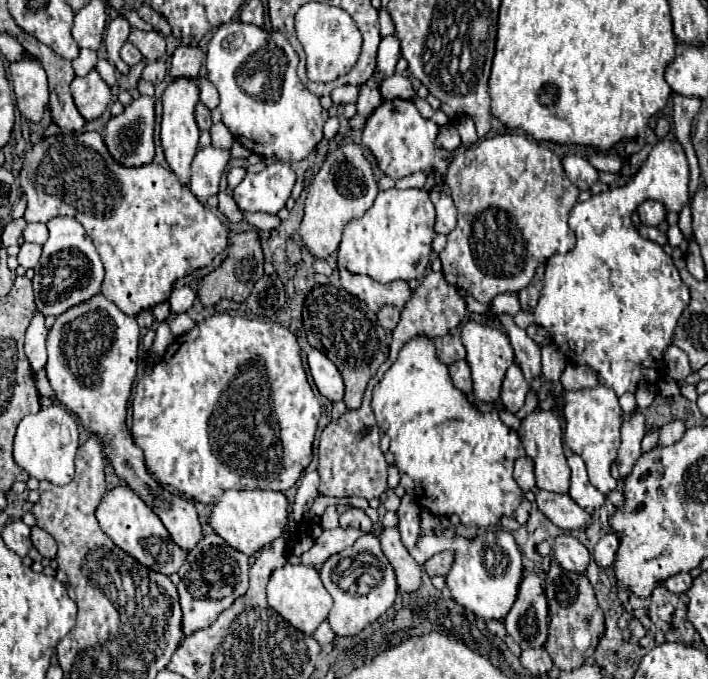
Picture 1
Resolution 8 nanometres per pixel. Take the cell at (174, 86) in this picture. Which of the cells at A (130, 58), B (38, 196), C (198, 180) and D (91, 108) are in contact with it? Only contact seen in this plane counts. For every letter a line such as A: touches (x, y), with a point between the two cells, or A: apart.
A: apart
B: touches (177, 177)
C: touches (191, 165)
D: apart

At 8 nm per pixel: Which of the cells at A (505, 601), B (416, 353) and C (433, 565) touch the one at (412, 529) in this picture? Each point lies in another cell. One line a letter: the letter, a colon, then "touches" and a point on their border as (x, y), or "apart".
A: touches (415, 543)
B: touches (416, 502)
C: apart

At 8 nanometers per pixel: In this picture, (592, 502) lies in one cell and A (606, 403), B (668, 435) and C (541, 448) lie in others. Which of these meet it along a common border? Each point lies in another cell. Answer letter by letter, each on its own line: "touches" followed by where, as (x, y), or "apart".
A: touches (587, 473)
B: apart
C: touches (570, 471)

